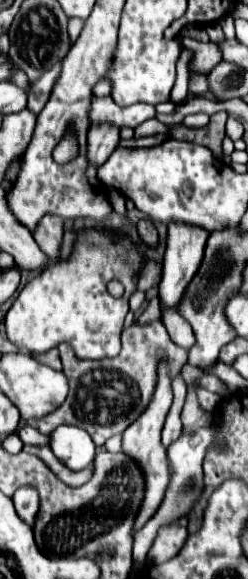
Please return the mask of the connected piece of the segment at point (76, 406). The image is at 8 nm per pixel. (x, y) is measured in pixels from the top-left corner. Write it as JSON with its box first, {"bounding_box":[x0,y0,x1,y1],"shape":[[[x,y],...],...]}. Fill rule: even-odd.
{"bounding_box":[35,321,187,447],"shape":[[[159,321],[143,327],[133,323],[131,327],[123,329],[121,343],[123,349],[117,357],[99,361],[77,359],[71,347],[67,347],[67,343],[59,345],[63,373],[69,381],[69,395],[63,401],[63,407],[59,407],[59,411],[51,411],[47,419],[39,419],[39,423],[35,423],[35,429],[39,429],[41,435],[49,435],[59,425],[75,425],[85,429],[97,447],[103,447],[109,437],[121,435],[141,415],[141,411],[147,409],[147,403],[151,403],[151,391],[155,391],[155,371],[159,365],[157,351],[167,351],[171,379],[175,379],[175,375],[187,363],[187,351],[171,341]],[[101,411],[105,415],[101,415]]]}

